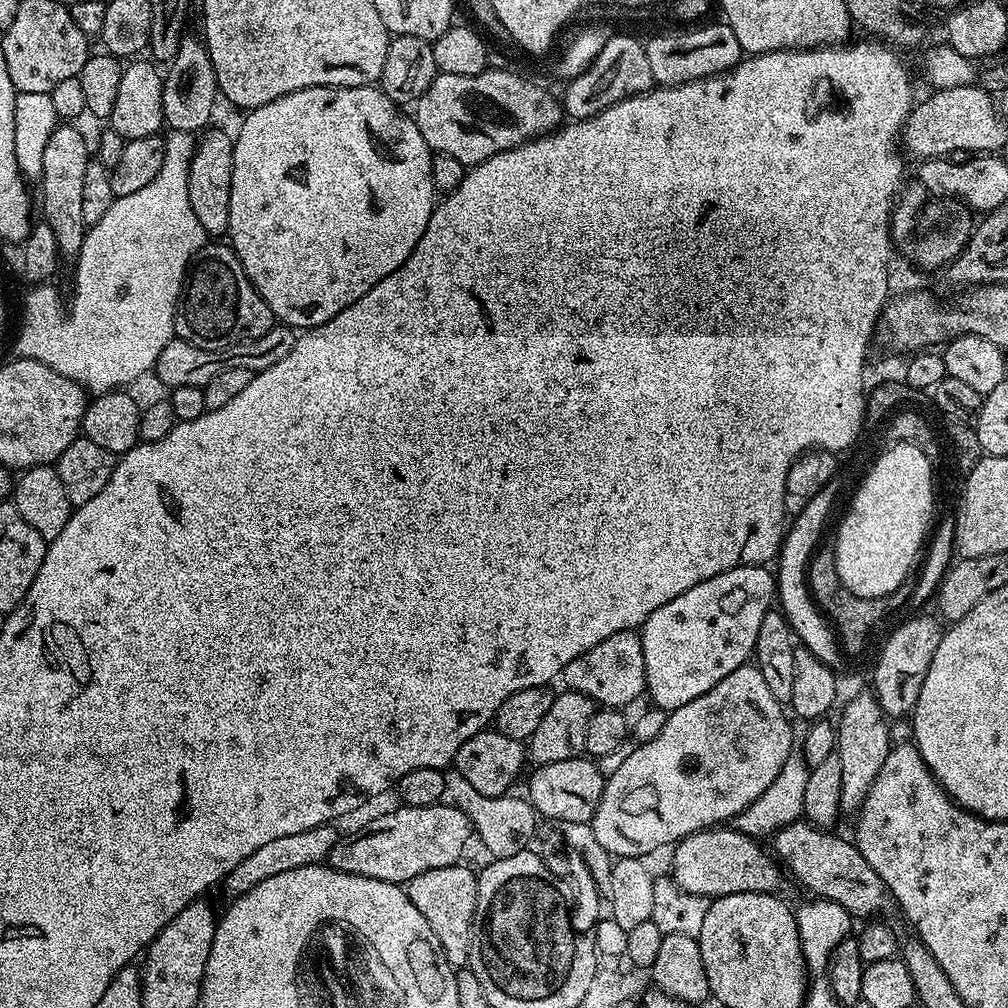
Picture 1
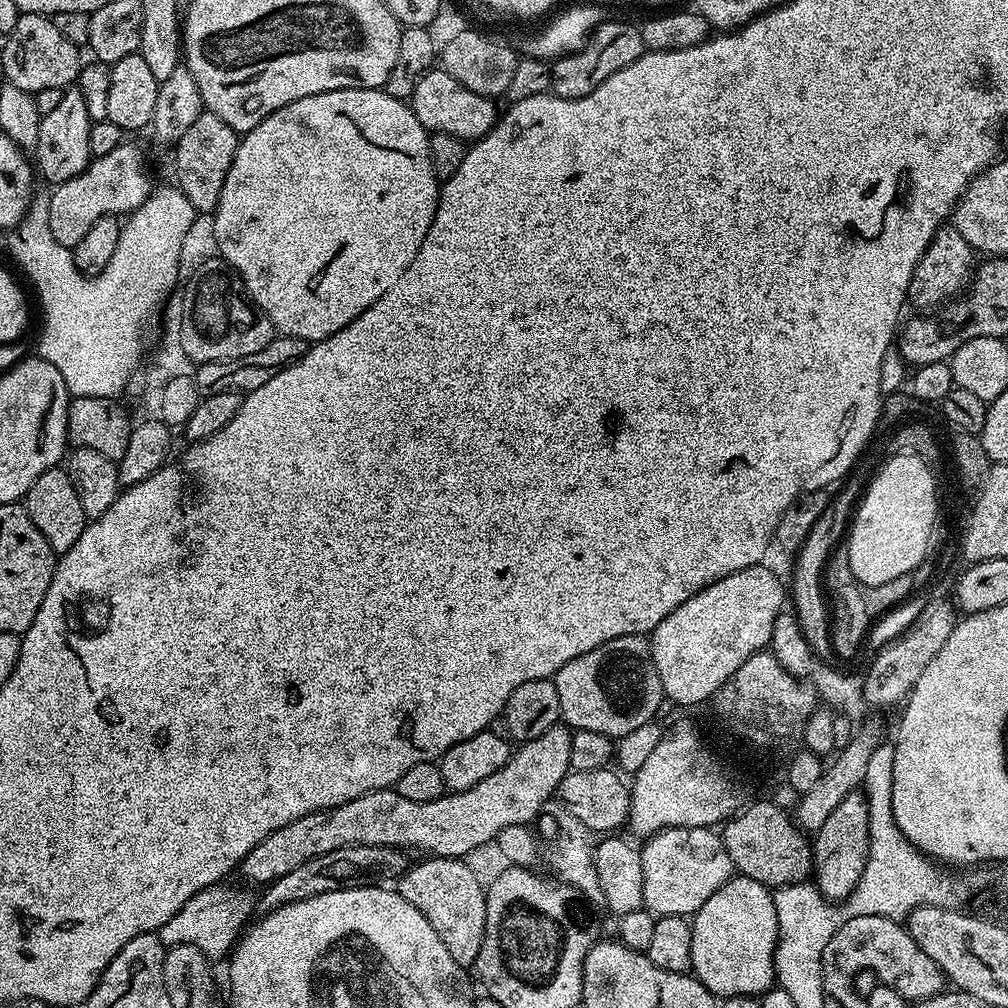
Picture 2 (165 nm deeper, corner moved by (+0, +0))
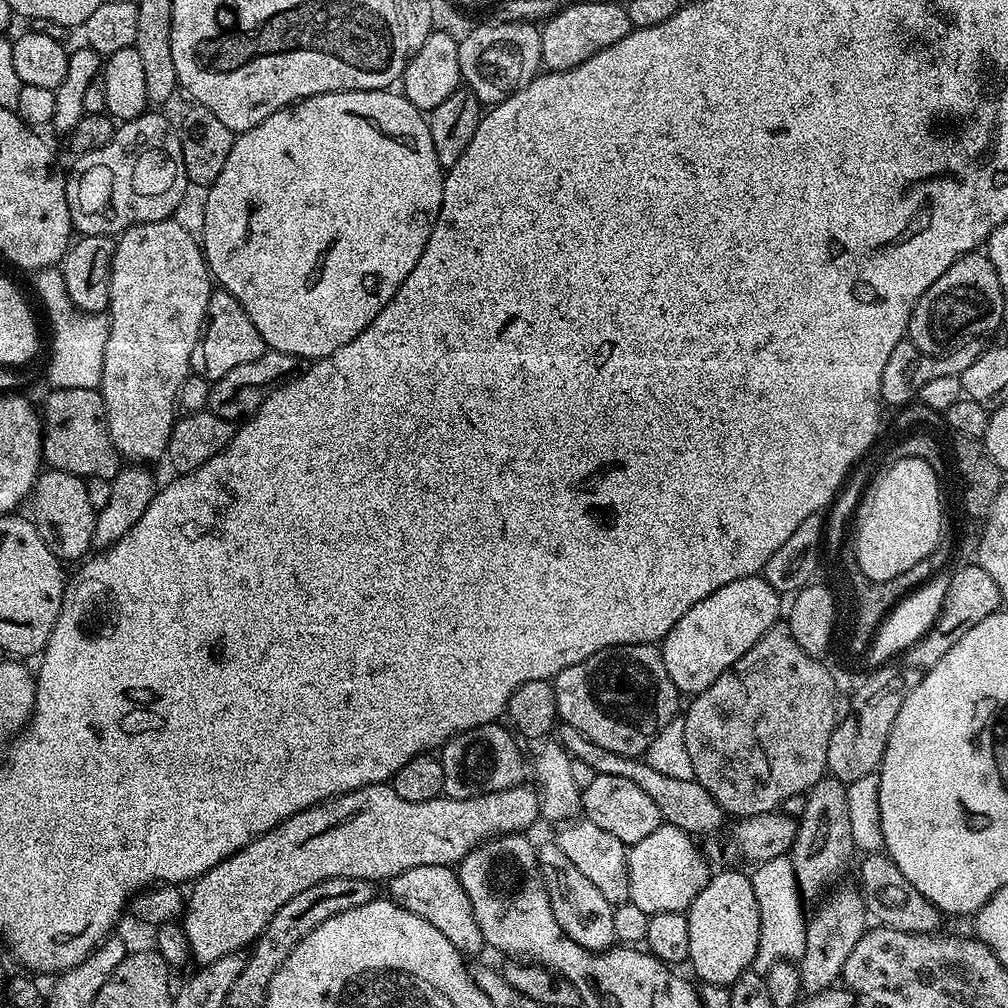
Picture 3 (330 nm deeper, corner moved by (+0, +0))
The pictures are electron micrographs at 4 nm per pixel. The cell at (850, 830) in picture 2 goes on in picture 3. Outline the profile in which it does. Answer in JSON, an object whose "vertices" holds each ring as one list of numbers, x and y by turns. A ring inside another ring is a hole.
{"vertices":[[836,886,823,897,820,909,811,913,806,930,806,950,798,962,804,992,818,993,833,987,841,979,846,958,853,953,854,946,870,927,868,910,855,887]]}

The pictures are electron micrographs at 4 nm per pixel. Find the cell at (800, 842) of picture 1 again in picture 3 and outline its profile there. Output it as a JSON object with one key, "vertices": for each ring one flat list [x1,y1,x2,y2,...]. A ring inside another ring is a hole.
{"vertices":[[561,723,558,728,559,732,559,743,568,751,568,755,573,760,586,762,598,776,627,778,629,782,642,786,642,790,646,790,646,794,650,794,650,798,654,798,654,804,658,806,661,817,667,823,689,834,716,832,720,827,722,827,721,829,725,827,726,814,718,806,718,802,714,802,710,790,706,790,706,786,702,786,696,779,670,778,669,774,660,774,657,770,652,769,643,759,602,750,602,746,598,746,598,742,586,738,586,734,582,734,582,730,577,730,569,724]]}

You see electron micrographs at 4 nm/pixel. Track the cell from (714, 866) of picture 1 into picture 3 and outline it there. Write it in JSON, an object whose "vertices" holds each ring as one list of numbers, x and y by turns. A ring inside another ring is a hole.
{"vertices":[[665,823,641,842,631,845,628,853,629,901,648,915,687,911,697,894,710,879,708,864,692,842,693,837]]}

